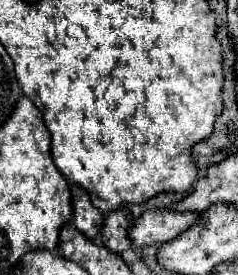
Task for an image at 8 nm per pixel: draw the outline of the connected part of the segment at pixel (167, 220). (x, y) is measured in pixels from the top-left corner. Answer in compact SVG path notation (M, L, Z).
M148 209L132 225L130 239L136 247L142 245L160 245L176 239L182 231L190 229L198 213L178 213L168 209Z

